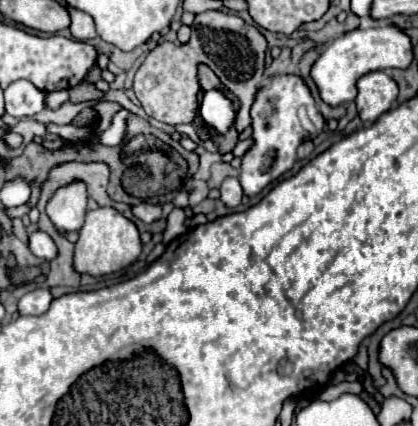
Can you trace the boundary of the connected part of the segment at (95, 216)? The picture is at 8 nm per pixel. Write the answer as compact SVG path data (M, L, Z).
M96 208L86 214L80 238L74 246L74 270L90 276L106 276L130 266L142 252L138 228L114 208Z

